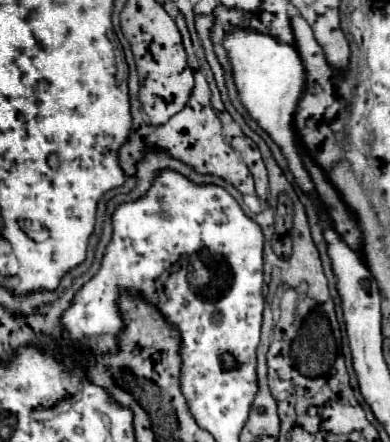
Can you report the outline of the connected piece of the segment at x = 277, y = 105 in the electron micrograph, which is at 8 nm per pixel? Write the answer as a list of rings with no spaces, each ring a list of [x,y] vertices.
[[[248,29],[232,31],[230,35],[226,35],[224,47],[228,51],[228,57],[234,69],[234,81],[238,87],[240,101],[244,103],[252,119],[256,119],[258,125],[282,147],[288,159],[290,171],[294,173],[298,185],[306,193],[314,195],[314,185],[310,181],[308,171],[304,169],[300,161],[298,149],[294,145],[294,133],[292,133],[292,119],[298,107],[298,97],[302,95],[302,81],[306,79],[298,51],[286,43],[278,43],[270,35],[260,35]]]

